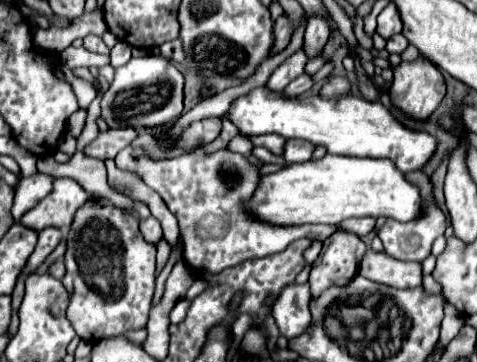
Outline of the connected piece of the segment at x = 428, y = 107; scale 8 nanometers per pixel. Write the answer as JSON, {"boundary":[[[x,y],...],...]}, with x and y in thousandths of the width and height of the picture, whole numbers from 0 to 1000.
{"boundary":[[[887,155],[866,171],[841,171],[824,188],[816,265],[820,282],[857,320],[891,331],[933,265],[929,204]]]}

